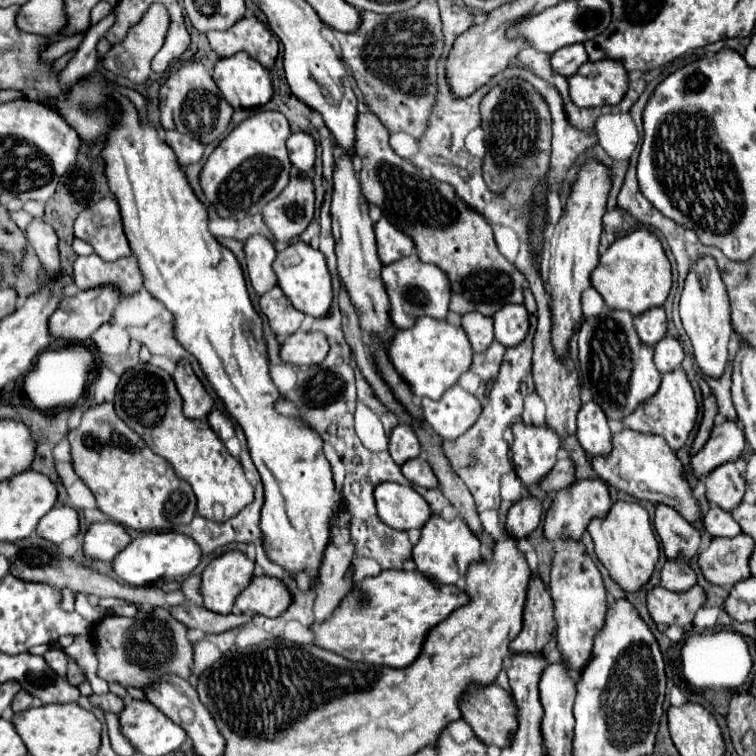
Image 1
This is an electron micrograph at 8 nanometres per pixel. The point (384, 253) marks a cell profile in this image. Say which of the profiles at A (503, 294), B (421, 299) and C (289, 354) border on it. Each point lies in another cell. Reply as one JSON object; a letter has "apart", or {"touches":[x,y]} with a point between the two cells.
{"A":{"touches":[401,231]},"B":{"touches":[400,259]},"C":"apart"}

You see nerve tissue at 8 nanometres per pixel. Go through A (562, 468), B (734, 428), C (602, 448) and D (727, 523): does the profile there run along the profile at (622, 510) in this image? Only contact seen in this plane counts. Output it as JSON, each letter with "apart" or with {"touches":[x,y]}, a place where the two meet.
{"A":"apart","B":"apart","C":"apart","D":"apart"}

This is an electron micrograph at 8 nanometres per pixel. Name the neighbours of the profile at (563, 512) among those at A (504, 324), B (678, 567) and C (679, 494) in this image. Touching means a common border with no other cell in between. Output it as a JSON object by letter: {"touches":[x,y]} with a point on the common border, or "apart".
{"A":"apart","B":"apart","C":{"touches":[604,481]}}

